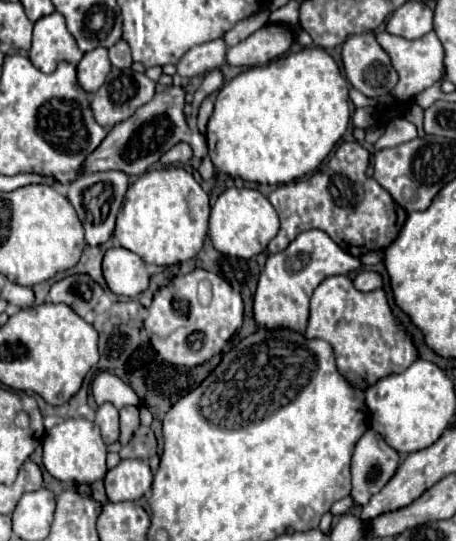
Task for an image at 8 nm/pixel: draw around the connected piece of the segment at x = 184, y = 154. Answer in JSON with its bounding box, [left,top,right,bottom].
[161,143,193,165]

